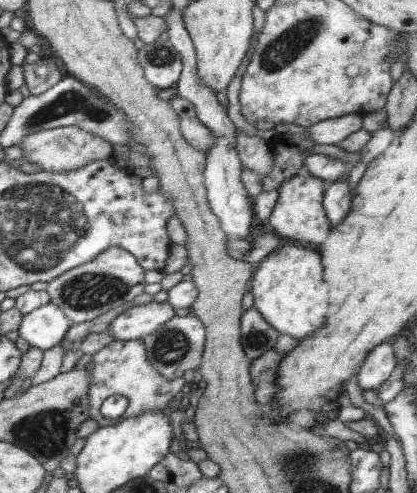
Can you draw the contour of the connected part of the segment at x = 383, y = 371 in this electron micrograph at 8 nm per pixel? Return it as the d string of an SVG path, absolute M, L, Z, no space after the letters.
M391 341L382 342L364 359L362 369L358 372L358 385L364 390L376 390L396 369L397 359Z

